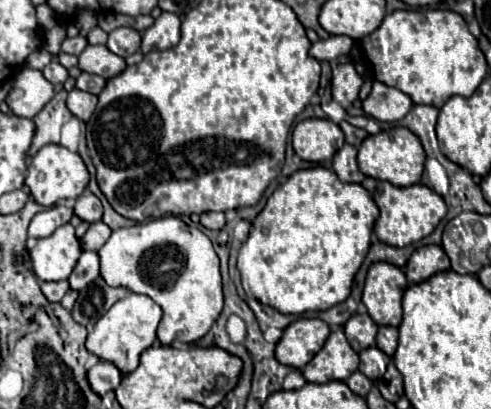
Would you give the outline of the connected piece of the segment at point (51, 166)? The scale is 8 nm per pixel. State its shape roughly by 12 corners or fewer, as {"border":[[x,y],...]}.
{"border":[[59,144],[31,158],[29,194],[43,206],[87,188],[83,158]]}

